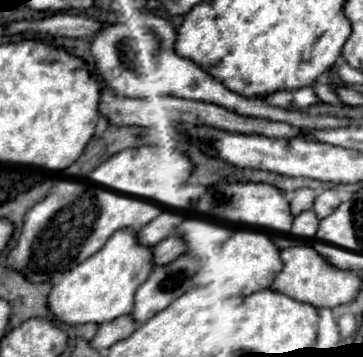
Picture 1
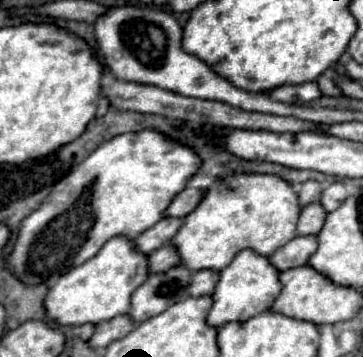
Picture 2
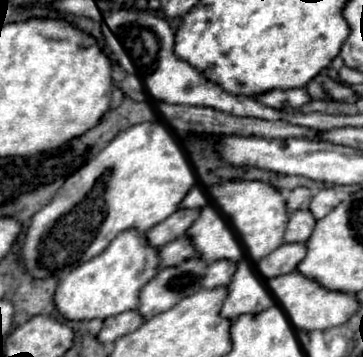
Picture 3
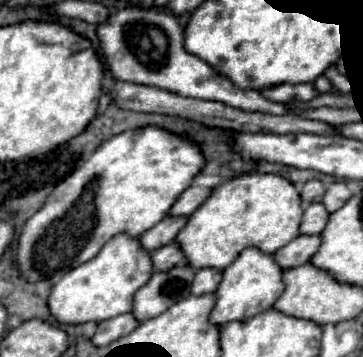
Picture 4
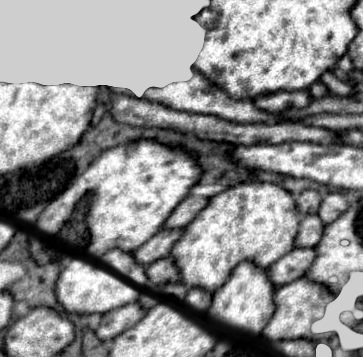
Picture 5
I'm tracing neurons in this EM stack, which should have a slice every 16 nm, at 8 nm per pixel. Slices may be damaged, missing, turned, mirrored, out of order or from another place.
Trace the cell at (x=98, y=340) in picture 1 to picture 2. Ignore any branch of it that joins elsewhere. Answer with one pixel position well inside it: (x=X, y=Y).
(x=112, y=330)

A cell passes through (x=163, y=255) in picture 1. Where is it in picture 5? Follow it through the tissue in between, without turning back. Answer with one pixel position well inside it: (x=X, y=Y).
(x=165, y=270)

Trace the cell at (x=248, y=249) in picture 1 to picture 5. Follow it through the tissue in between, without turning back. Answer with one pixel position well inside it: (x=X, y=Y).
(x=238, y=315)

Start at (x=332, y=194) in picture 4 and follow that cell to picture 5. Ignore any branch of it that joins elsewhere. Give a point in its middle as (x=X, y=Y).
(x=332, y=206)

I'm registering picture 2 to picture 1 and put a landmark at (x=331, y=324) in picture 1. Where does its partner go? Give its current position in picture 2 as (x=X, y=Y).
(x=331, y=340)

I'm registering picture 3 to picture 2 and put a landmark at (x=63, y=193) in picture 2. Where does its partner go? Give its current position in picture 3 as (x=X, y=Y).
(x=74, y=187)

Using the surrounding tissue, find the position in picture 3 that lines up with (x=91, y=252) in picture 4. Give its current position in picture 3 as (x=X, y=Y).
(x=99, y=247)

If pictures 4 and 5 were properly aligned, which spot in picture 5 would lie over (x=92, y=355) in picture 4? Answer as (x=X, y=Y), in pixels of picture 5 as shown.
(x=95, y=349)

